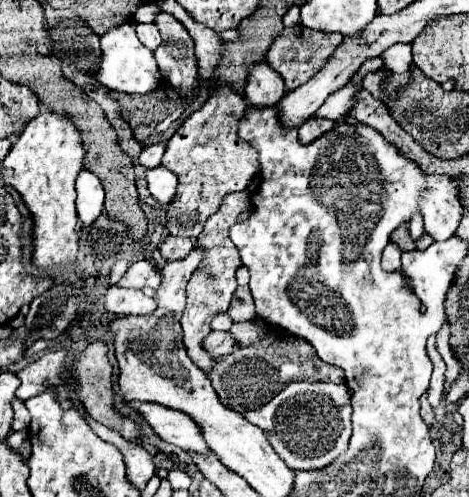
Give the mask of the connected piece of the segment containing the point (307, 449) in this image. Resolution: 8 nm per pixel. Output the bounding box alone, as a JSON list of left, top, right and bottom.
[243,382,351,470]

